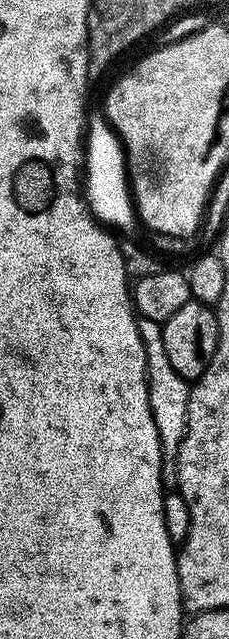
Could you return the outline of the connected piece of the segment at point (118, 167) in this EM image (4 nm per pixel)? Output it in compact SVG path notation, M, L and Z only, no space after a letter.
M91 114L87 120L84 145L84 193L90 212L109 228L132 235L138 228L137 212L129 188L125 150L109 122L101 115Z

